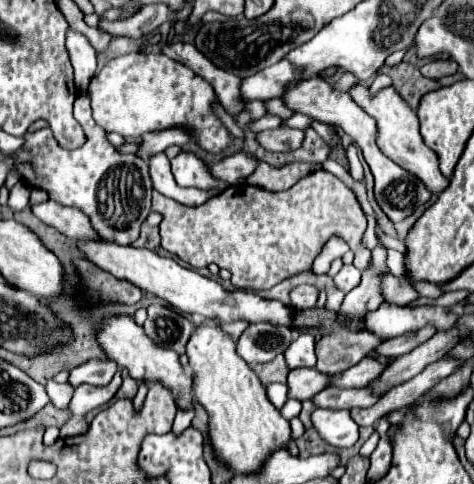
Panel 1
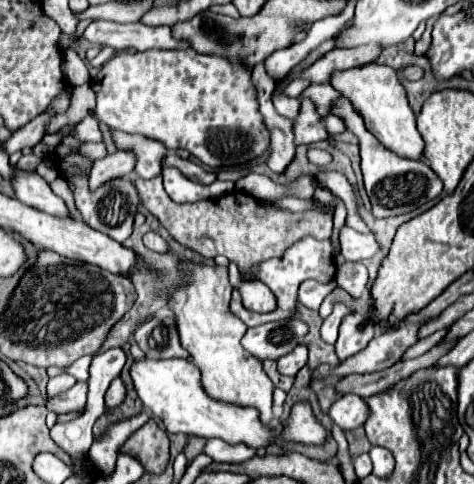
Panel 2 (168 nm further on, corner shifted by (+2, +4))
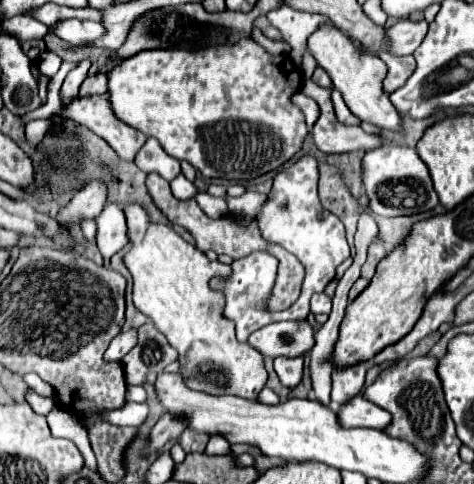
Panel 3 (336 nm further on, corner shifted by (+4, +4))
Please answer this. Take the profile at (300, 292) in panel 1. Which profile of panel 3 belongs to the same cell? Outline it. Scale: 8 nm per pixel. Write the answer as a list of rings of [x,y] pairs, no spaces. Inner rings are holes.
[[[314,294],[310,300],[310,310],[314,314],[330,314],[332,308],[332,298],[326,294]]]

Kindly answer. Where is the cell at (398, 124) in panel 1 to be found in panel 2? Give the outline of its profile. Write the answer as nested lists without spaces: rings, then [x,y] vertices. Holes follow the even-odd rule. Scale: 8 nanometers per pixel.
[[[374,62],[374,64],[344,70],[344,72],[334,72],[330,84],[338,92],[342,92],[348,100],[352,100],[356,110],[364,116],[366,128],[380,140],[380,144],[384,144],[390,152],[398,156],[426,162],[424,140],[416,130],[416,116],[408,104],[406,90],[400,84],[394,68]]]

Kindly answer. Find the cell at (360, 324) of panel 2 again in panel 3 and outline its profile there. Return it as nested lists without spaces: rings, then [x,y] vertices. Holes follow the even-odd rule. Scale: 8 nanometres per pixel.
[[[356,364],[352,368],[342,368],[332,372],[332,408],[340,408],[360,394],[366,380],[368,366]]]

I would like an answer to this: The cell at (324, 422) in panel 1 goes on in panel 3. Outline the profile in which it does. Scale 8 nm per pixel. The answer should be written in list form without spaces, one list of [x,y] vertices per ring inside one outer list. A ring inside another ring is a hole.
[[[356,396],[354,400],[350,400],[350,404],[342,406],[338,410],[340,416],[340,424],[346,428],[374,428],[374,430],[386,430],[386,426],[390,426],[390,412],[382,410],[380,406],[368,402],[364,396]]]

